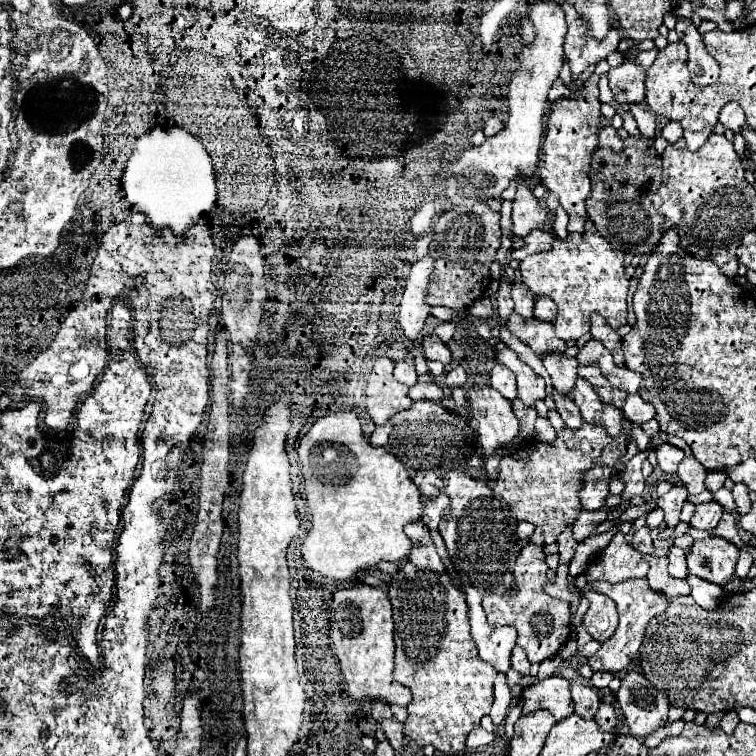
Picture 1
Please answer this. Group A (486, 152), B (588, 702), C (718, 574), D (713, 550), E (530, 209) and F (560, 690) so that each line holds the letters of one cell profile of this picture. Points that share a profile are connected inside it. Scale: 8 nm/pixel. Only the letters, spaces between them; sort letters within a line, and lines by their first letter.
A
B
C D
E
F

